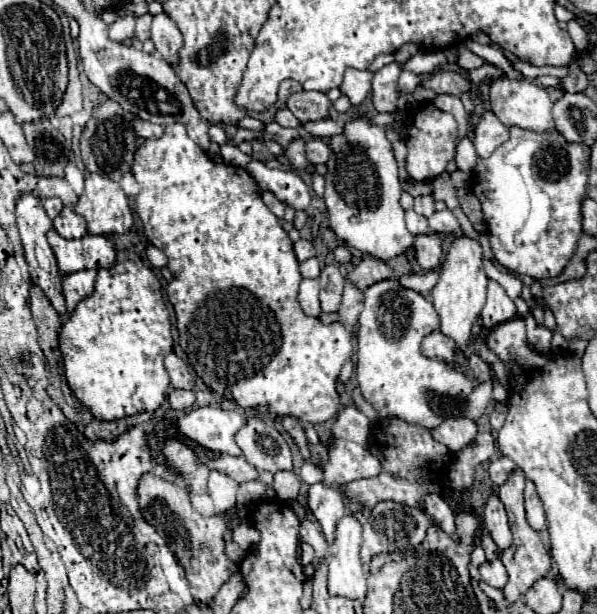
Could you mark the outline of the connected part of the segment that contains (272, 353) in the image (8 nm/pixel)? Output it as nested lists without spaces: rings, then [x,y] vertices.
[[[183,123],[167,125],[163,137],[147,139],[143,145],[139,145],[131,171],[133,171],[139,187],[141,187],[139,195],[135,197],[135,211],[139,213],[139,217],[143,221],[143,229],[145,229],[147,239],[153,241],[153,245],[167,255],[167,259],[169,259],[167,267],[173,273],[173,279],[167,285],[167,299],[175,307],[179,343],[181,343],[183,351],[189,355],[191,365],[195,367],[197,375],[205,381],[205,385],[209,389],[225,395],[227,399],[233,399],[239,407],[267,405],[269,411],[279,415],[279,417],[293,415],[293,417],[297,417],[299,421],[305,421],[305,423],[321,423],[321,421],[333,419],[337,415],[337,411],[341,409],[341,401],[339,401],[339,395],[335,391],[335,381],[339,377],[343,363],[349,361],[351,355],[353,355],[351,335],[341,323],[323,325],[319,319],[315,319],[315,317],[309,319],[307,315],[303,315],[303,311],[297,303],[297,289],[299,289],[299,283],[303,281],[303,277],[299,273],[299,261],[293,253],[293,243],[291,243],[289,235],[279,227],[277,217],[261,201],[261,189],[257,187],[255,179],[243,167],[213,161],[197,143],[193,143],[189,139]]]

